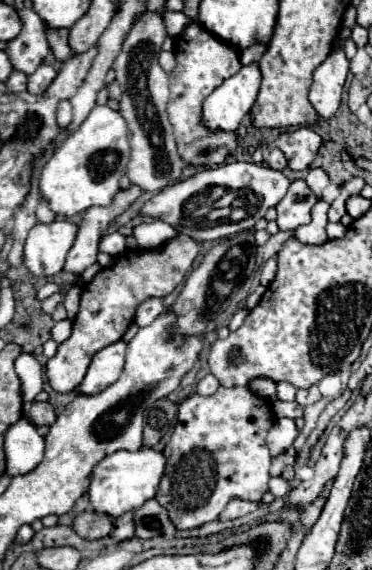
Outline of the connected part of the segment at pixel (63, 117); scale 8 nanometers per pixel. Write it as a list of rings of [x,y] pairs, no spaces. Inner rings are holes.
[[[60,101],[60,103],[58,103],[56,121],[58,121],[58,125],[60,125],[62,129],[70,125],[70,121],[72,121],[72,109],[70,109],[70,103],[68,103],[68,101]]]

